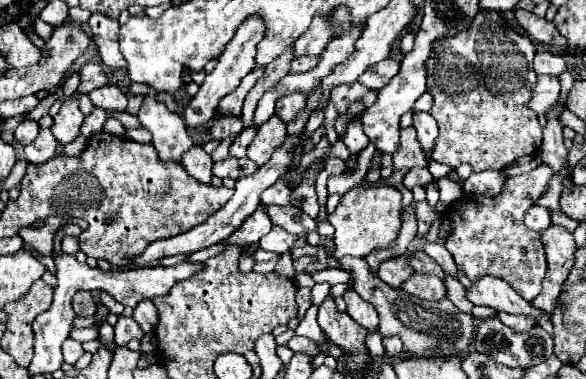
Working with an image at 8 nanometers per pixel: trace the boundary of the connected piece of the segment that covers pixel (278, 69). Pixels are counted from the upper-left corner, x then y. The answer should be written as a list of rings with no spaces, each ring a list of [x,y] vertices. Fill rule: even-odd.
[[[293,45],[289,47],[289,53],[279,55],[279,59],[271,61],[271,63],[265,67],[265,75],[263,75],[263,77],[259,79],[259,83],[255,83],[255,87],[249,91],[249,95],[247,95],[247,99],[245,99],[245,105],[243,105],[241,119],[243,119],[243,125],[245,125],[245,127],[251,127],[251,123],[253,123],[253,113],[255,113],[257,101],[261,99],[261,95],[263,95],[267,89],[271,89],[279,79],[283,79],[283,77],[289,73],[291,59],[293,59]]]

